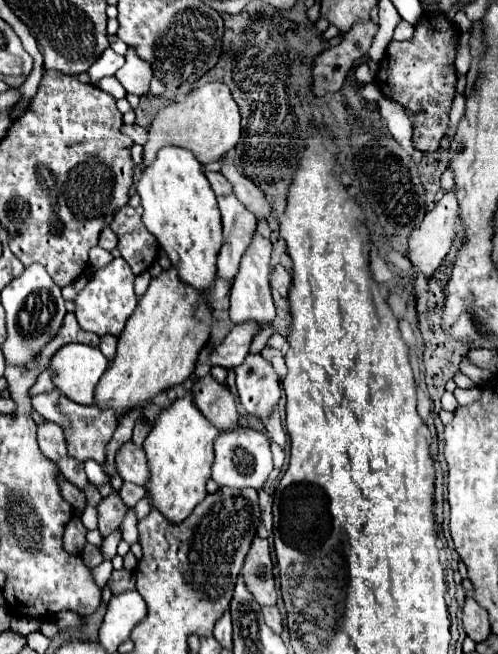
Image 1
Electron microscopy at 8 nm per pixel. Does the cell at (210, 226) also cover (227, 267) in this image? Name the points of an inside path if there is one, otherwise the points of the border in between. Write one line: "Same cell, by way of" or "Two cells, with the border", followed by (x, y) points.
Two cells, with the border (217, 196), (217, 204), (221, 213), (221, 224), (223, 227), (223, 243), (222, 248), (219, 250), (219, 255), (217, 258), (217, 276)

